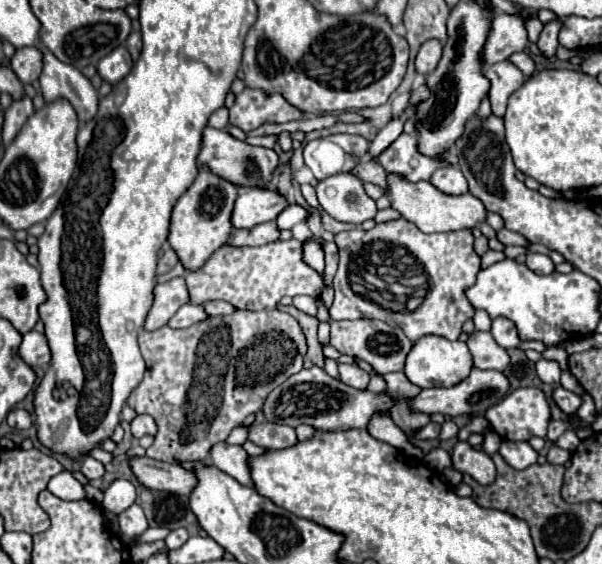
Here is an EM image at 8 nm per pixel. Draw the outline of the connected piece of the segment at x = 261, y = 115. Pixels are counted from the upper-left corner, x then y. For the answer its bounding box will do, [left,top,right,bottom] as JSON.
[229,89,301,131]

